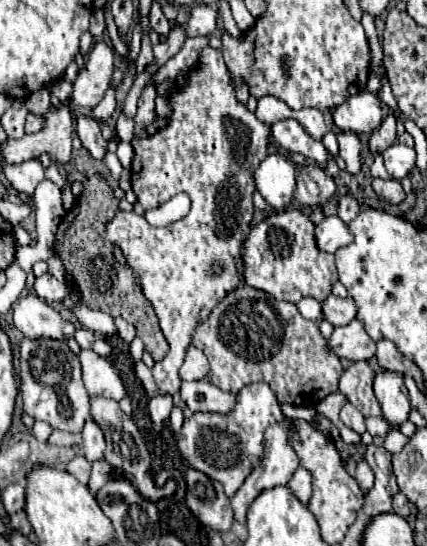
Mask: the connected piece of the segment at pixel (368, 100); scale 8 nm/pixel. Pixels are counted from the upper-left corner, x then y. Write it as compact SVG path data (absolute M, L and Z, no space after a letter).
M366 89L348 97L348 101L334 109L334 123L342 131L352 131L358 135L372 133L382 123L378 97Z

